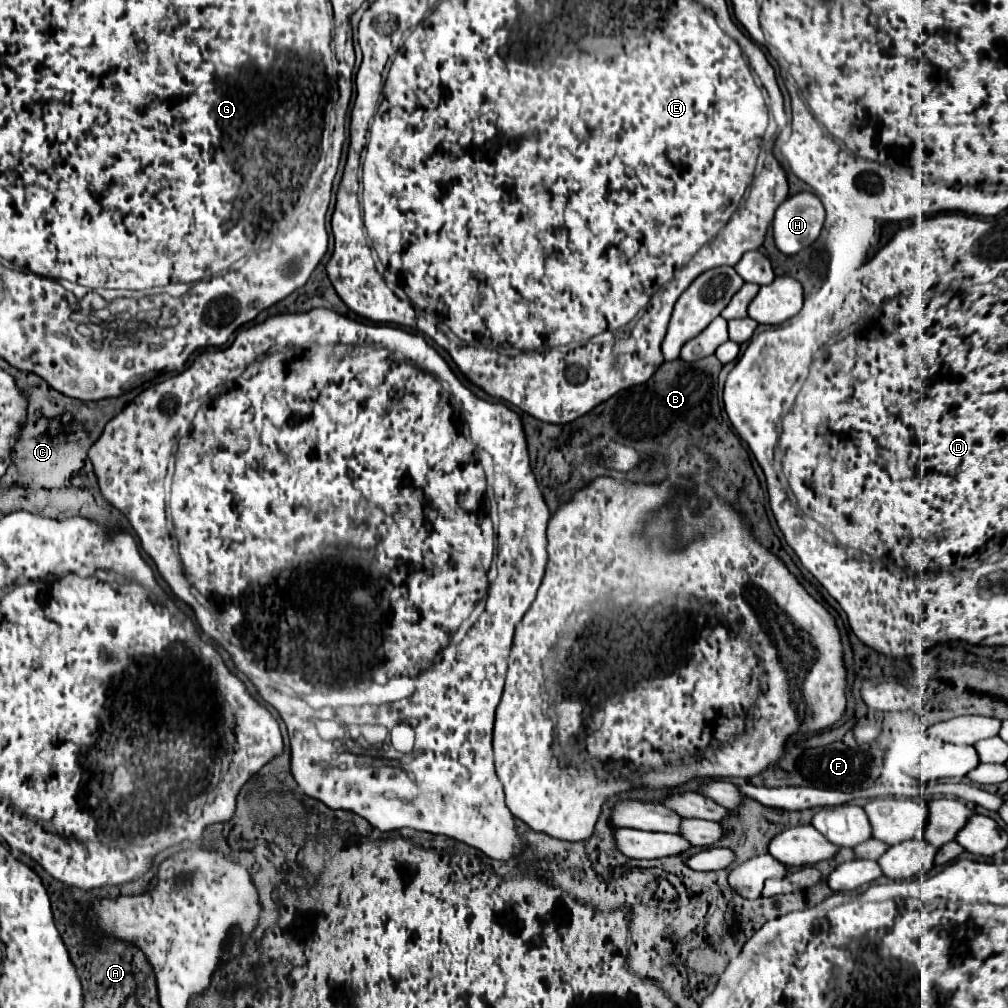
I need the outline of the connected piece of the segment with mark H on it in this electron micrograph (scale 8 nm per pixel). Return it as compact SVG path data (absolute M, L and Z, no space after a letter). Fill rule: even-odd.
M799 192L789 196L775 212L773 238L783 254L797 254L811 246L825 220L825 208L821 200L811 192Z

